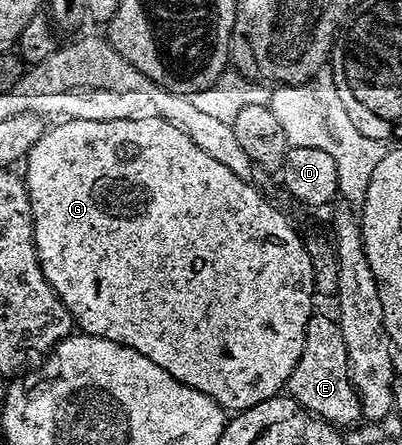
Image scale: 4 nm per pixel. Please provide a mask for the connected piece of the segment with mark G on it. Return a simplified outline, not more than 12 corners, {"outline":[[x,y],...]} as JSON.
{"outline":[[165,119],[27,153],[84,333],[224,411],[301,359],[291,218]]}

